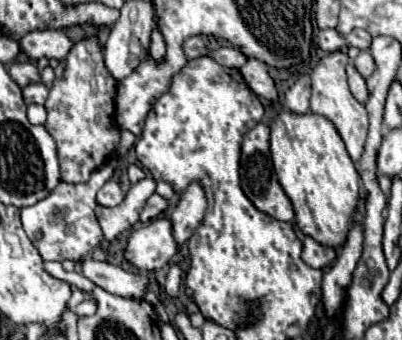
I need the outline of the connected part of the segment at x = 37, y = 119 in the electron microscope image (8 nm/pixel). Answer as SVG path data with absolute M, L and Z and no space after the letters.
M31 104L31 106L27 106L27 116L29 116L31 124L45 124L45 120L47 120L47 110L45 110L43 106Z

